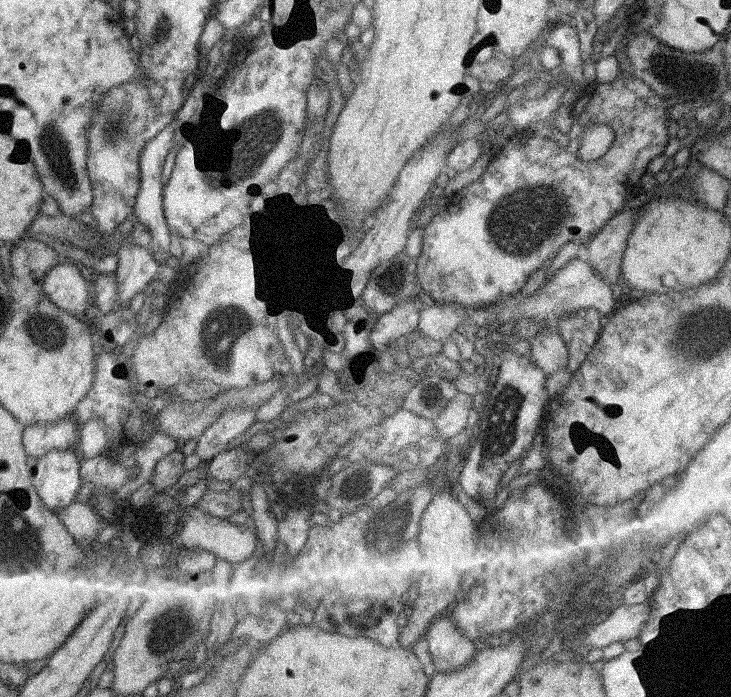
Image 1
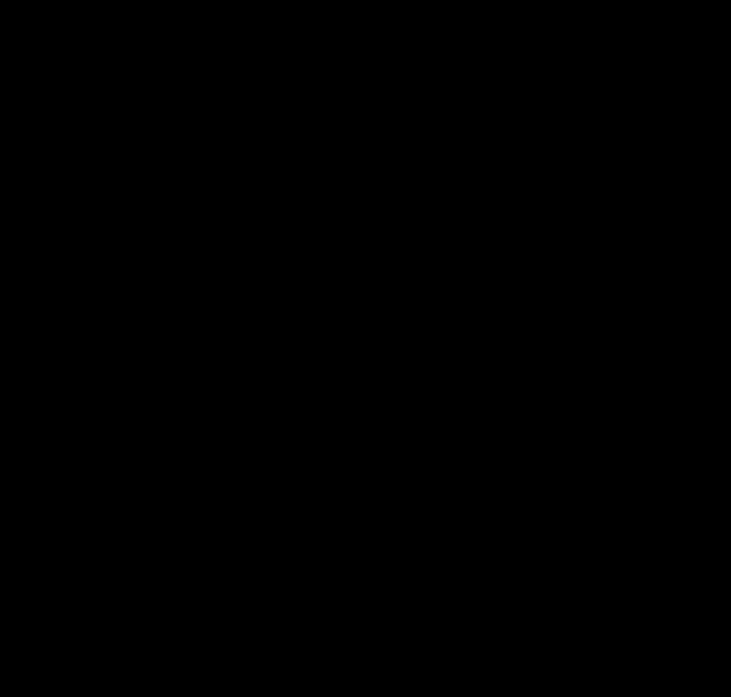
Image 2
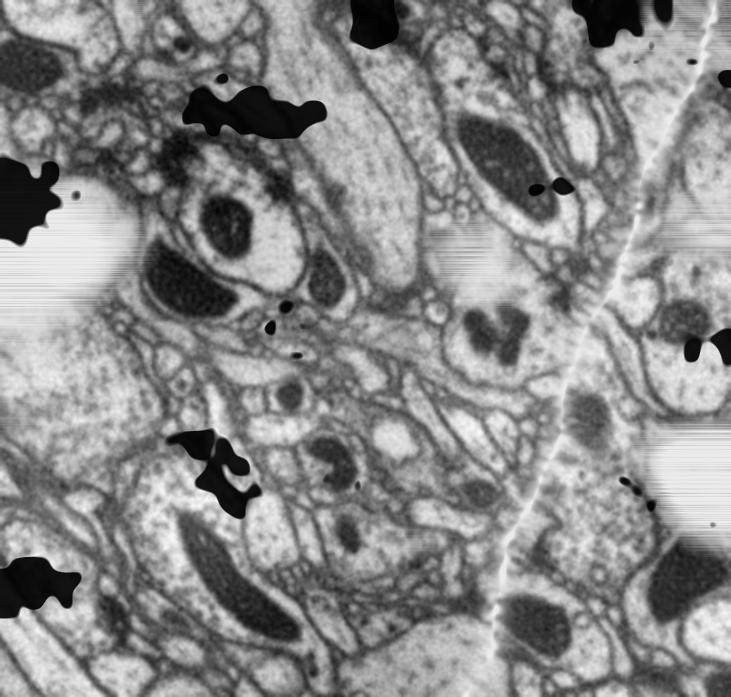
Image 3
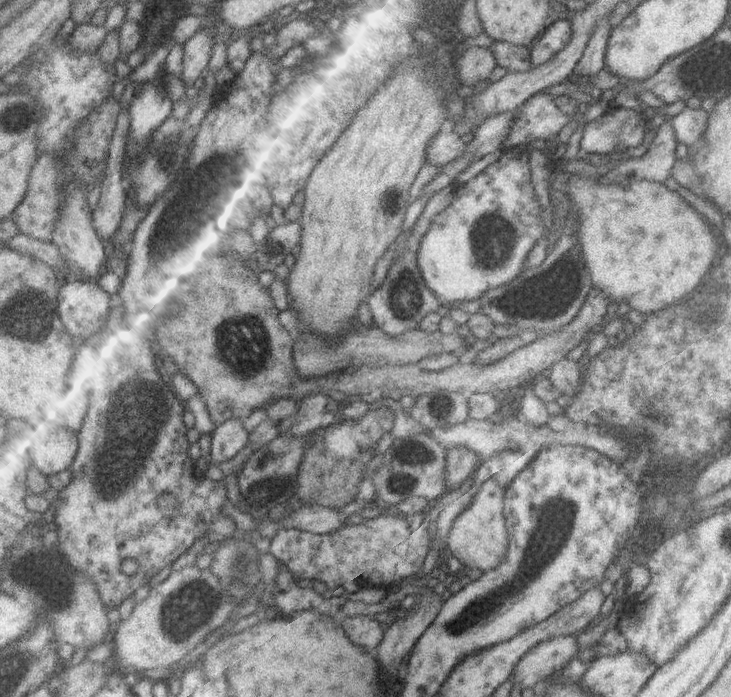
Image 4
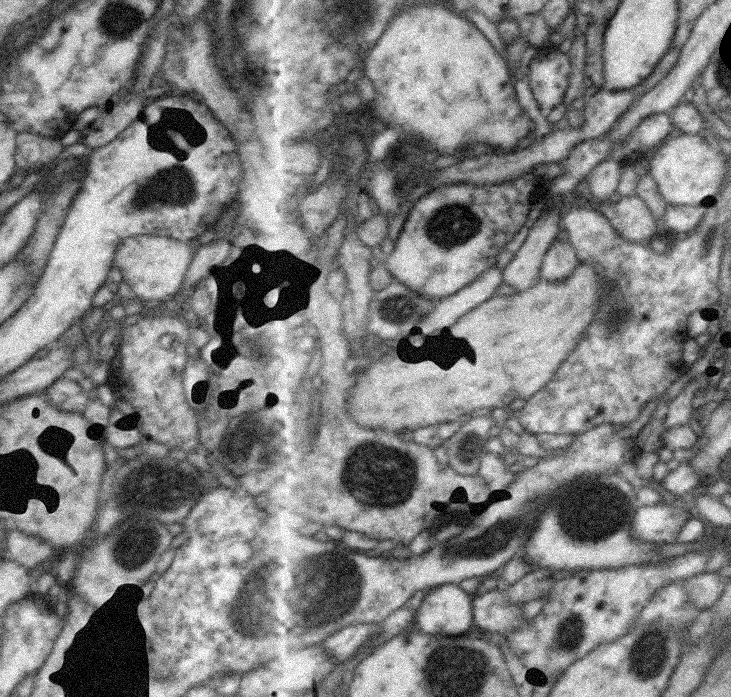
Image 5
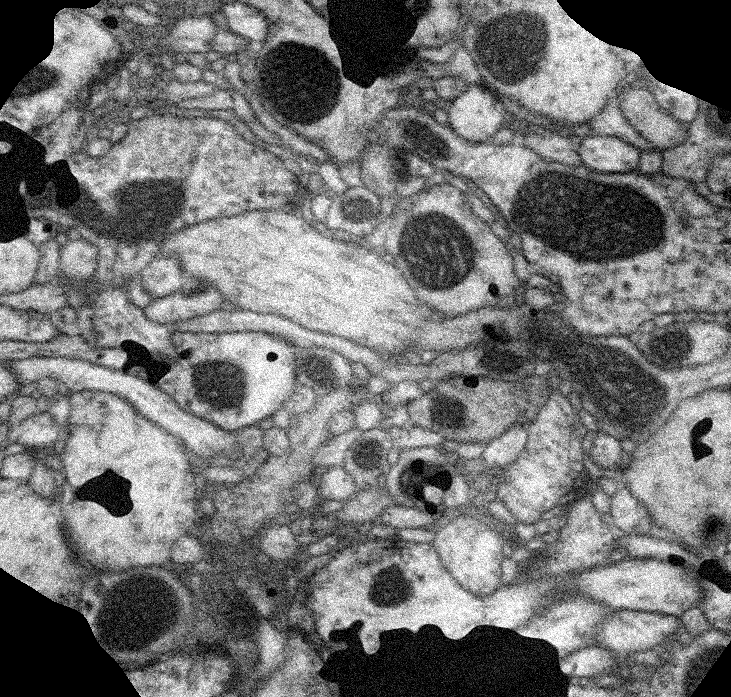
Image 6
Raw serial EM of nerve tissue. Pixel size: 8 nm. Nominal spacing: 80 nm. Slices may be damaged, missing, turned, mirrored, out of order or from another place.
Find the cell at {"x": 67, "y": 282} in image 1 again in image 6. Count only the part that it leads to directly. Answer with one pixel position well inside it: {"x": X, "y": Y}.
{"x": 477, "y": 114}

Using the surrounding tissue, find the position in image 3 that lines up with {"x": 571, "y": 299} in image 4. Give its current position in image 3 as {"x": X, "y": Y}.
{"x": 158, "y": 292}

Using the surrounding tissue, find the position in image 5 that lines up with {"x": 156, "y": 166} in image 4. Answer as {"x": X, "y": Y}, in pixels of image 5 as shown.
{"x": 581, "y": 527}

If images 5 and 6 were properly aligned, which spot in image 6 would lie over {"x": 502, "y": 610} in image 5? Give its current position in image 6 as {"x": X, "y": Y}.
{"x": 434, "y": 69}

